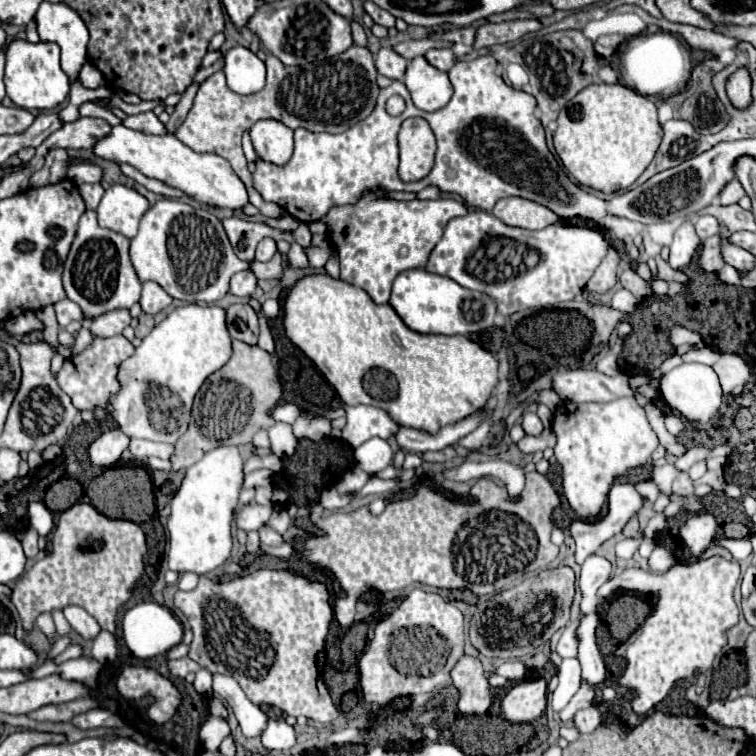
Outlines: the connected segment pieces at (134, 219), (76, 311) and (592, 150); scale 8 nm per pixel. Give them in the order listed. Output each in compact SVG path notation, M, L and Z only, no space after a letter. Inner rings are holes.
M111 184L97 206L99 224L127 238L133 238L137 234L139 222L147 210L149 200L137 190L123 184Z
M63 298L55 304L55 312L57 312L57 322L61 328L65 328L71 320L83 320L83 310L71 302L69 298Z
M591 84L559 112L555 150L569 179L582 187L613 194L629 188L651 164L663 138L657 106L623 84Z

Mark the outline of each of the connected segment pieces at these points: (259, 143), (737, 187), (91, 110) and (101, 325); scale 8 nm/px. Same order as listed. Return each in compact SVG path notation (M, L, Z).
M257 120L251 126L255 152L273 164L285 164L293 152L293 130L279 120Z
M737 178L731 180L731 184L727 184L727 188L723 188L721 196L719 196L719 204L727 206L727 204L735 204L745 196L745 190L741 186L741 182Z
M85 102L79 108L80 116L82 117L98 117L106 120L111 126L122 123L111 111L93 103Z
M111 310L111 312L105 312L105 314L101 314L101 316L83 320L85 328L87 328L89 332L93 332L95 336L99 336L99 338L111 338L111 336L121 334L121 330L123 330L129 322L131 322L129 310Z

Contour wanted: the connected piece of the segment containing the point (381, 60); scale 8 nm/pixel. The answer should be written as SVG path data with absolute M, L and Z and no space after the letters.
M381 48L375 58L375 68L381 76L387 76L391 80L403 80L407 60L401 58L393 48Z

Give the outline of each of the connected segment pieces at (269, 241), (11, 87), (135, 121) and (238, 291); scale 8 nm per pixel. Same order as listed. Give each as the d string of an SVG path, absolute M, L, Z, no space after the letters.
M263 238L263 240L259 242L259 246L257 246L257 256L255 256L255 260L259 260L259 262L267 262L267 260L273 258L275 252L277 252L277 244L275 244L275 240L273 240L273 238Z
M11 40L7 44L5 62L5 88L7 96L21 108L55 110L69 96L69 78L59 66L59 46L53 42Z
M153 111L129 116L127 120L123 120L123 124L125 124L127 128L133 128L133 130L139 130L139 132L145 134L164 134L164 124L153 113Z
M243 270L243 272L237 272L233 278L231 278L231 294L235 296L251 296L257 288L257 276L251 272L251 270Z

